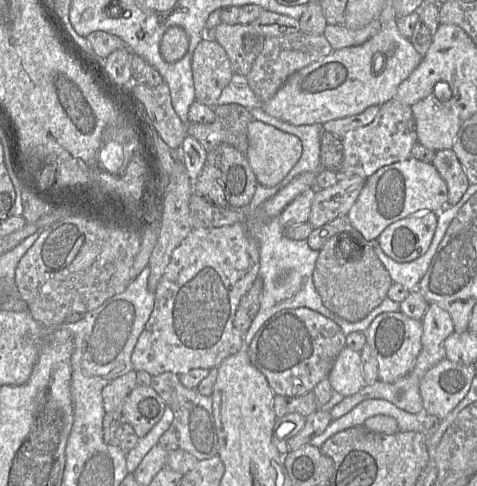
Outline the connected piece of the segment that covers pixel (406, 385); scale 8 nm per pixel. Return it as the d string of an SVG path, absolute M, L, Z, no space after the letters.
M411 370L395 382L386 383L377 380L371 385L364 386L356 394L345 397L329 411L332 421L344 416L367 399L384 399L409 413L416 415L424 413L420 394L420 378Z

